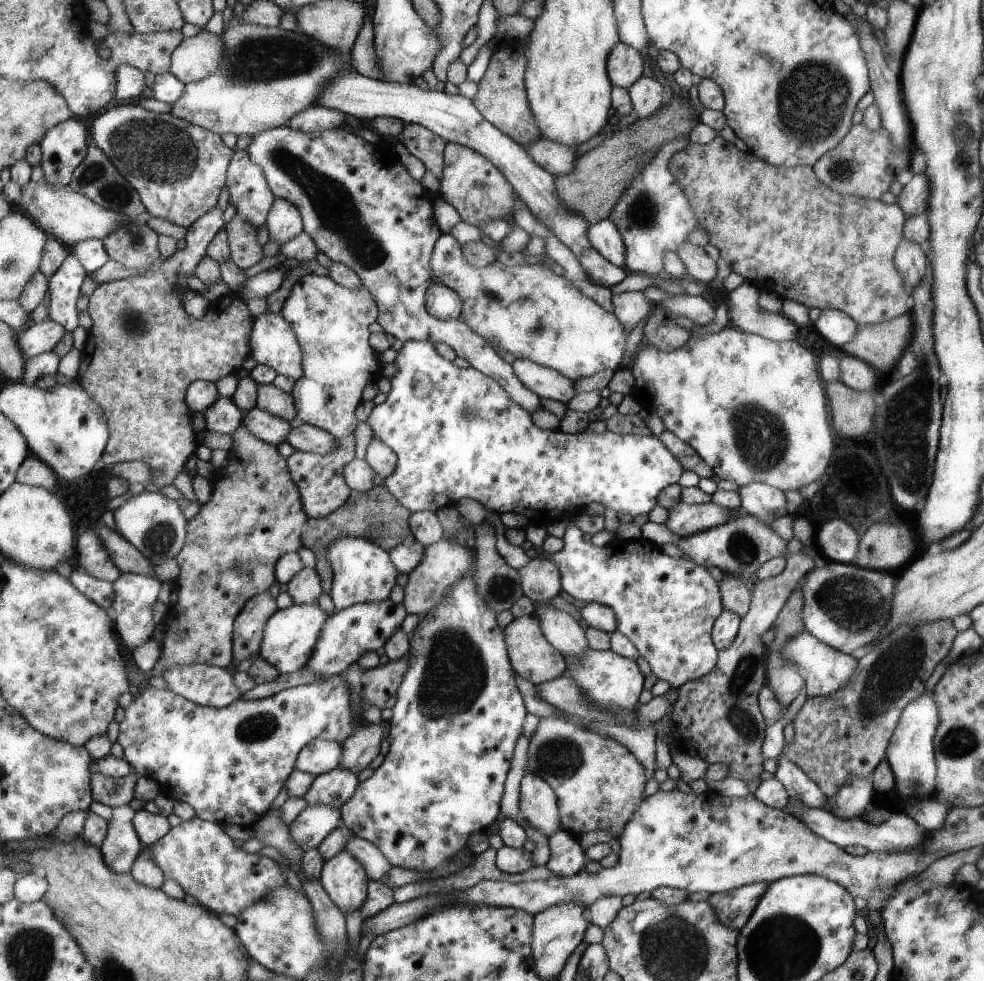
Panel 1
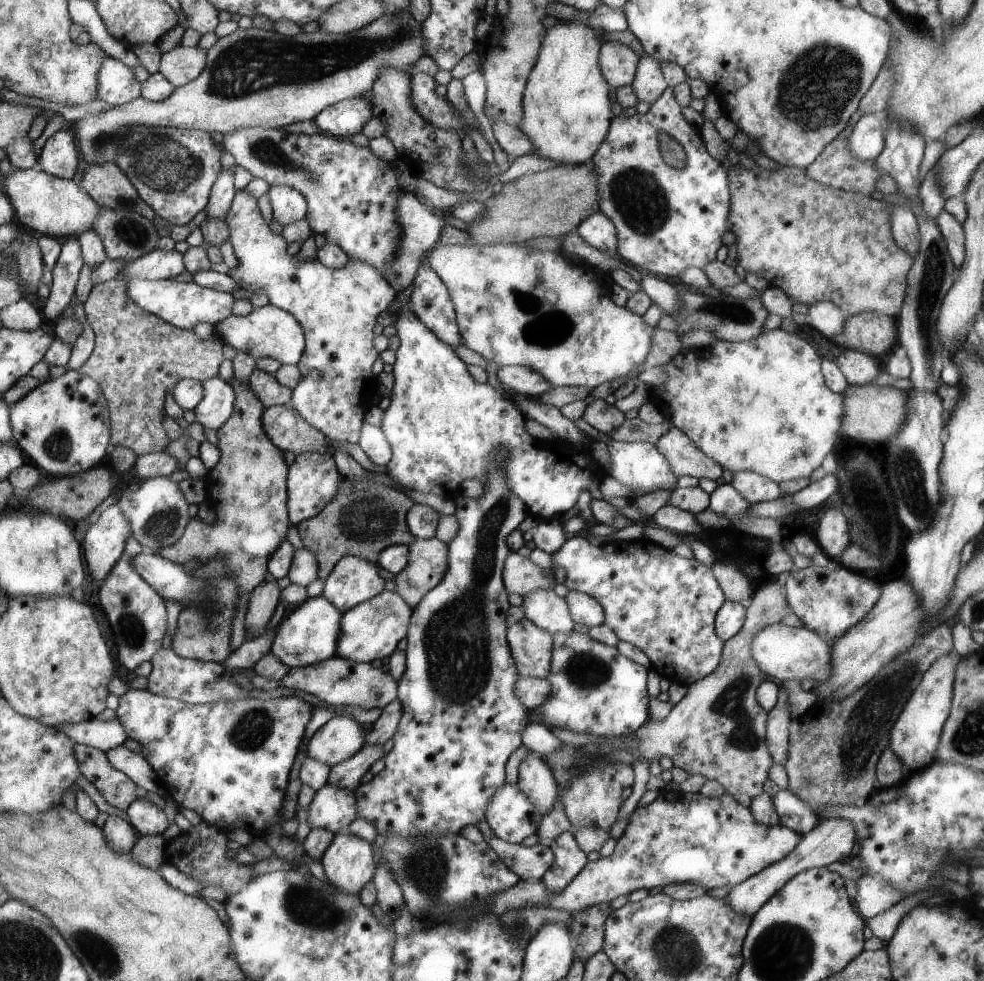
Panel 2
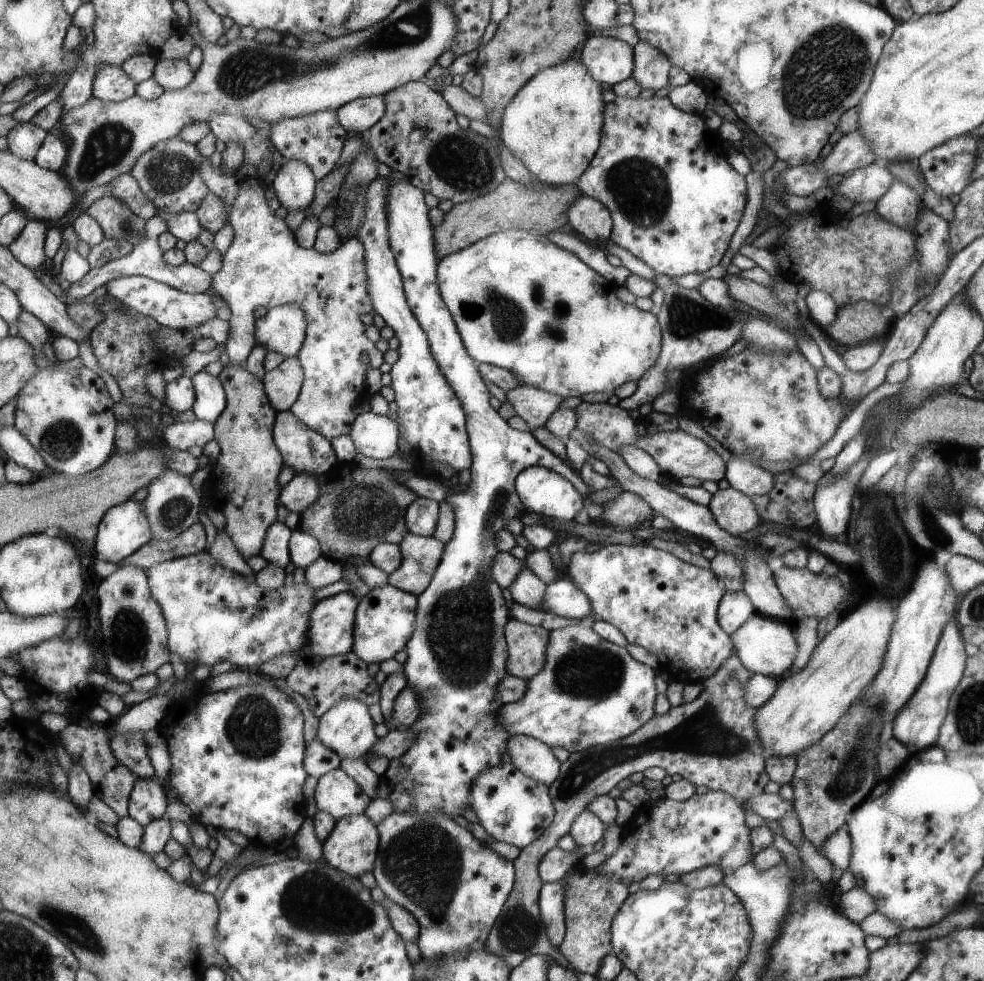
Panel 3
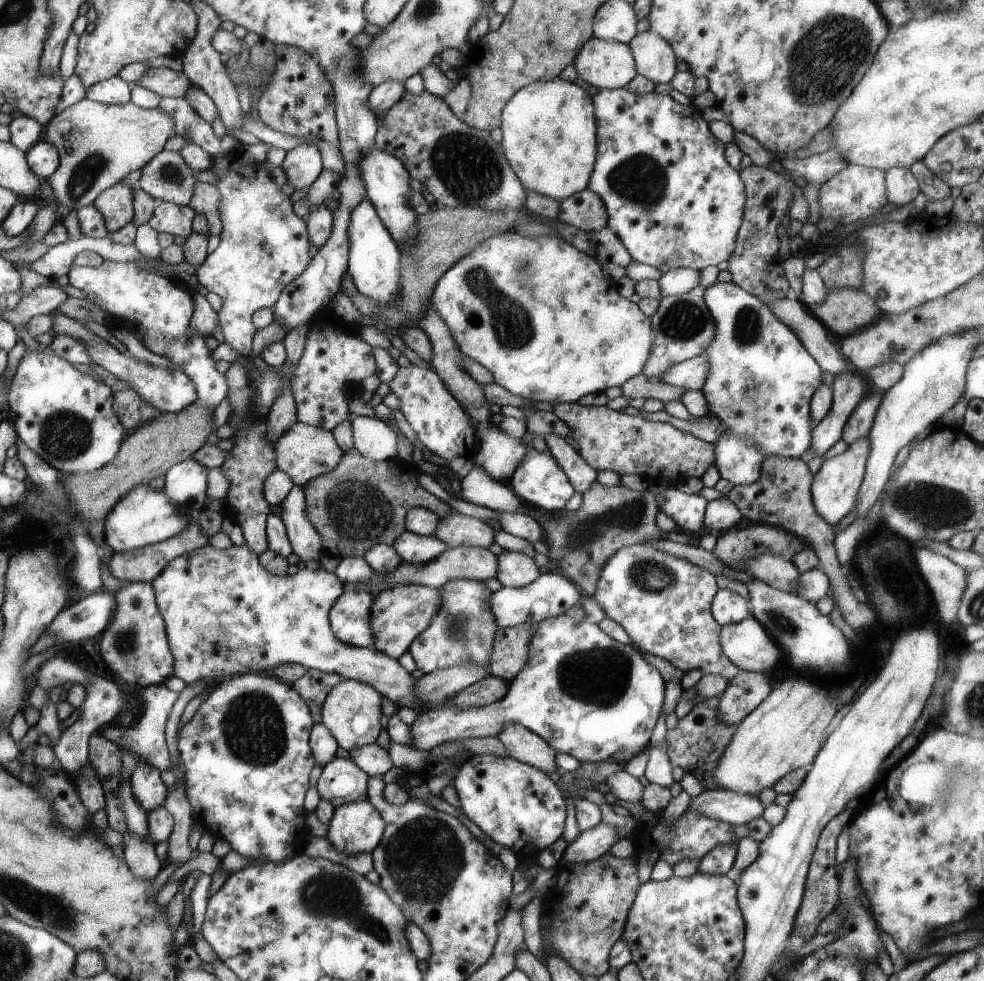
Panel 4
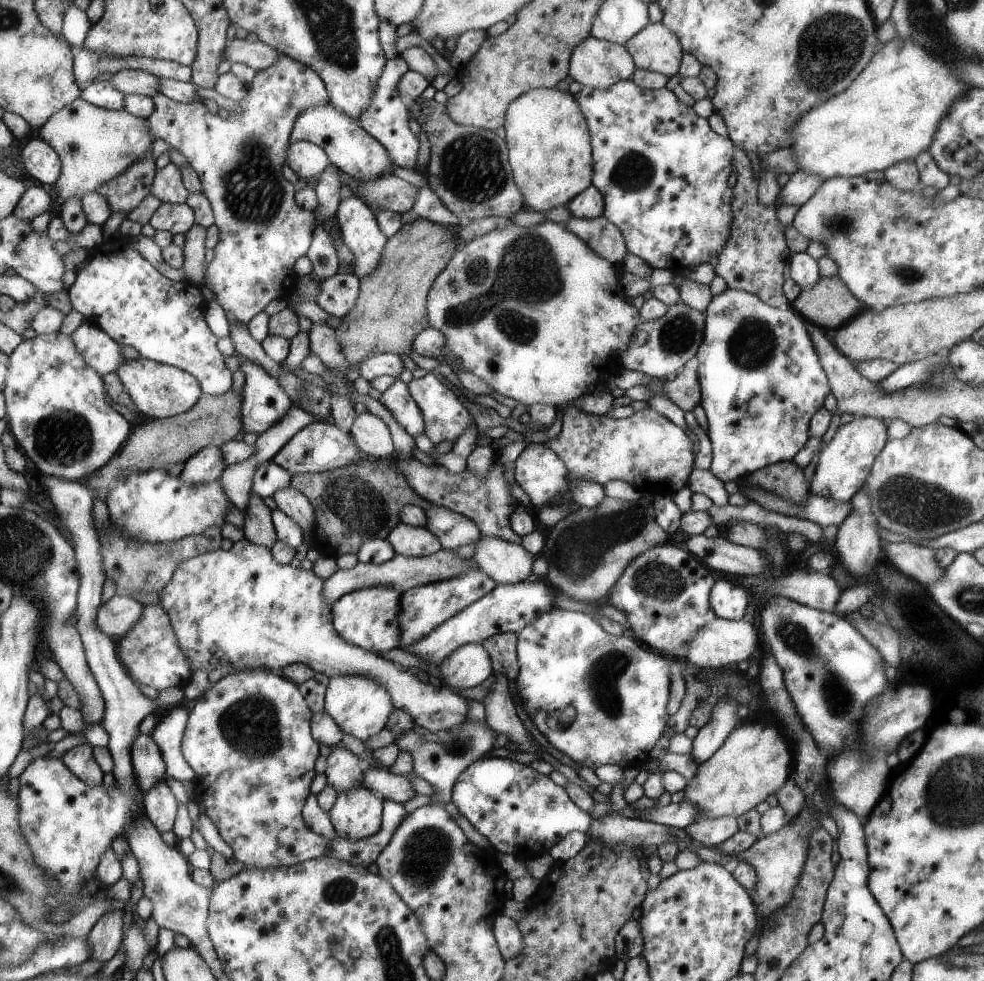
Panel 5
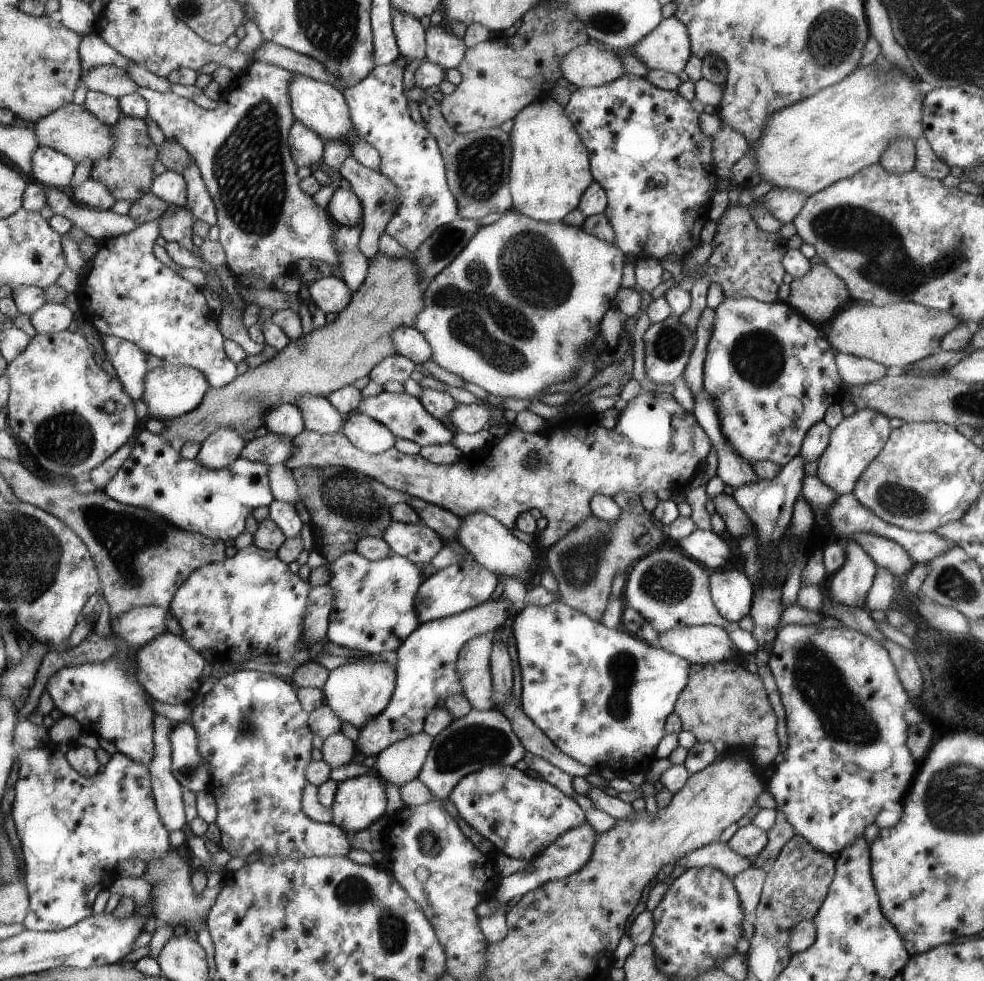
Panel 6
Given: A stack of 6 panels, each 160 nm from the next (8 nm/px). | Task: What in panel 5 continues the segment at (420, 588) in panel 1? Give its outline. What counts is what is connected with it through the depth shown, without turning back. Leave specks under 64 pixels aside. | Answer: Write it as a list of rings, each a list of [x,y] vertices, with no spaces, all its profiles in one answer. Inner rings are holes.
[[[403,522],[387,540],[398,555],[409,557],[427,557],[442,549],[437,536],[427,527],[413,527]]]

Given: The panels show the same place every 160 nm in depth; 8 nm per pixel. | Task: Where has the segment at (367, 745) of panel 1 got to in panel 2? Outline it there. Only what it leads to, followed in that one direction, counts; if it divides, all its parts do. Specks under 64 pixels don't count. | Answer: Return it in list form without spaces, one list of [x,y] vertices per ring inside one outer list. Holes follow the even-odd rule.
[[[401,698],[393,700],[385,709],[382,715],[373,723],[373,728],[367,731],[365,738],[365,746],[373,744],[373,746],[383,746],[385,742],[394,739],[401,720],[403,720],[405,710],[403,710],[403,702]]]

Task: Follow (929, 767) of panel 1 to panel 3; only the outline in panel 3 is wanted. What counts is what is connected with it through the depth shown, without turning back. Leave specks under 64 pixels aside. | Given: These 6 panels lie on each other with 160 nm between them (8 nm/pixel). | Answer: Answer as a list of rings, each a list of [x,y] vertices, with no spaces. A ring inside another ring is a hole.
[[[953,616],[948,621],[948,625],[944,627],[940,641],[936,643],[932,662],[920,688],[916,690],[912,700],[901,710],[897,720],[885,734],[899,740],[901,744],[907,744],[908,748],[909,746],[917,748],[917,750],[913,750],[913,754],[935,744],[935,740],[939,737],[940,726],[948,715],[948,702],[951,700],[953,690],[956,689],[963,677],[964,663],[967,661],[967,657],[964,652],[963,636],[959,635],[958,626],[959,624]]]

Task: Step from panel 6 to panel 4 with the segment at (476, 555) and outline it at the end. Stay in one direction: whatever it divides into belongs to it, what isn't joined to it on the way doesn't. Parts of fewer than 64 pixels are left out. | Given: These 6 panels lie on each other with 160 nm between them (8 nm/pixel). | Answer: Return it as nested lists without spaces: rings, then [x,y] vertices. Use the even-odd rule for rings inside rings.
[[[507,550],[497,554],[495,579],[501,584],[501,587],[526,586],[536,581],[538,577],[538,567],[528,555]]]

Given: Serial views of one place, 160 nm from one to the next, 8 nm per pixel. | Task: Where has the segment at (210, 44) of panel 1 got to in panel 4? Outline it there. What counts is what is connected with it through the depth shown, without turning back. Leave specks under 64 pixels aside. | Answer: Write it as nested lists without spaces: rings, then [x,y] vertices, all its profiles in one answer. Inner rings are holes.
[[[150,68],[136,86],[153,90],[161,97],[183,97],[191,88],[192,83],[184,71],[175,72],[171,68]]]

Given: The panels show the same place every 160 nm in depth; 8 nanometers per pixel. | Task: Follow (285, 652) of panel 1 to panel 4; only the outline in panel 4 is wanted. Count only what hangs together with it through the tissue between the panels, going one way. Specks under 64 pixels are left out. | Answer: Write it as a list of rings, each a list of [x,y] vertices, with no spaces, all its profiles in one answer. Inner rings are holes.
[[[346,591],[331,610],[331,623],[337,638],[357,647],[375,646],[373,606],[377,594],[370,591]]]

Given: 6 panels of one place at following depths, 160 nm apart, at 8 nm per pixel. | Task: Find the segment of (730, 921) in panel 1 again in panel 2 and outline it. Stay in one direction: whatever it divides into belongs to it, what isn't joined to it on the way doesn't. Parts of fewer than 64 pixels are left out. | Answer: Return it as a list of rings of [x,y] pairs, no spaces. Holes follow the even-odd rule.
[[[843,818],[820,819],[809,832],[802,836],[799,845],[790,854],[785,854],[781,861],[773,862],[773,865],[765,866],[758,874],[753,874],[753,877],[747,878],[740,884],[733,886],[727,896],[725,902],[729,902],[729,906],[739,914],[747,914],[753,917],[765,902],[781,886],[784,886],[795,874],[800,871],[813,867],[825,867],[833,862],[842,862],[843,858],[851,856],[852,847],[856,840],[853,824],[849,820]]]

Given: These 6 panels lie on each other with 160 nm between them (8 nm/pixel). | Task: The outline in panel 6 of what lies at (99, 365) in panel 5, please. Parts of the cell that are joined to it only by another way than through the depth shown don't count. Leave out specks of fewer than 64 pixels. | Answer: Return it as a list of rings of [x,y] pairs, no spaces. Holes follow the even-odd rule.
[[[102,334],[102,343],[126,392],[131,398],[142,400],[144,378],[149,371],[147,353],[134,342],[115,335]]]

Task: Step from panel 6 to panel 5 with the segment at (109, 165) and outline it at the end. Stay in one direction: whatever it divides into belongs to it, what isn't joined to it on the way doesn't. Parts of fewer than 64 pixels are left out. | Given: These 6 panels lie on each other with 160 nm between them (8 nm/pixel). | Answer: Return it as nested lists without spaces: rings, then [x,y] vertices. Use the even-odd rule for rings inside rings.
[[[149,154],[96,192],[109,202],[112,213],[128,217],[152,194],[157,170],[156,161]]]

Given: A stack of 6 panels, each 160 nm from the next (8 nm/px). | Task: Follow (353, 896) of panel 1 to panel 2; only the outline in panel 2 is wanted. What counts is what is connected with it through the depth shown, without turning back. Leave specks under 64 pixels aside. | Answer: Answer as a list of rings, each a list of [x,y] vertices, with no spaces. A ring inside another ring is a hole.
[[[345,830],[337,833],[321,861],[328,881],[345,894],[360,894],[376,874],[375,845]]]

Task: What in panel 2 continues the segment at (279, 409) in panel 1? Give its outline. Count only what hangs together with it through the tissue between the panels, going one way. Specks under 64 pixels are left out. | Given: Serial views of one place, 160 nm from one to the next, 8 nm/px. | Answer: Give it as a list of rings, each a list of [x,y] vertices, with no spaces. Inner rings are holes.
[[[255,368],[255,372],[249,378],[255,394],[259,394],[261,402],[269,409],[271,406],[287,404],[290,405],[293,399],[294,390],[287,389],[279,382],[275,375]]]

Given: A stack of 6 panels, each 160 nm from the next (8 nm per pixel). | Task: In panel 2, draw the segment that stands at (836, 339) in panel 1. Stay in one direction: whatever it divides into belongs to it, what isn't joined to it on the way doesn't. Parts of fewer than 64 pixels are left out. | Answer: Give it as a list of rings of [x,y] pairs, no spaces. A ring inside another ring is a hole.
[[[823,300],[809,305],[806,318],[807,324],[827,340],[832,340],[837,334],[840,334],[845,323],[845,315],[836,306],[836,303]]]

